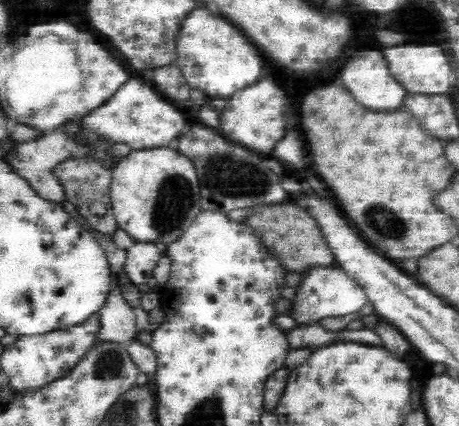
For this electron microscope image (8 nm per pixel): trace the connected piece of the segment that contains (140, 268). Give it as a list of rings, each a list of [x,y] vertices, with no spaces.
[[[135,242],[128,250],[123,266],[126,276],[130,282],[136,286],[146,284],[153,278],[153,270],[158,264],[158,260],[163,257],[161,251],[151,242]]]

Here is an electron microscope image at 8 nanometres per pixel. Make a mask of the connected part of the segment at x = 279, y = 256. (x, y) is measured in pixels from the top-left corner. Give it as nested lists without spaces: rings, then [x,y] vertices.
[[[290,202],[258,206],[243,223],[254,228],[267,251],[288,271],[303,273],[312,267],[333,266],[334,256],[317,222],[310,213]]]

